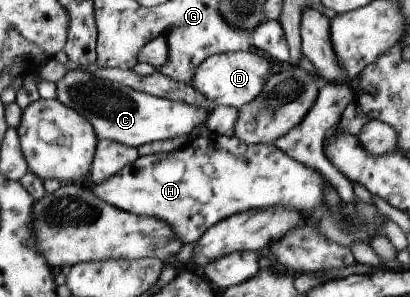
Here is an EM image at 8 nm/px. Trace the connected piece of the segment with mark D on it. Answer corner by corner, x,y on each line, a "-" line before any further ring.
249,50
221,53
208,57
206,61
202,61
202,65
198,65
191,86
218,106
240,109
244,105
250,105
260,95
262,87
271,76
270,69
270,62
266,57
251,53

